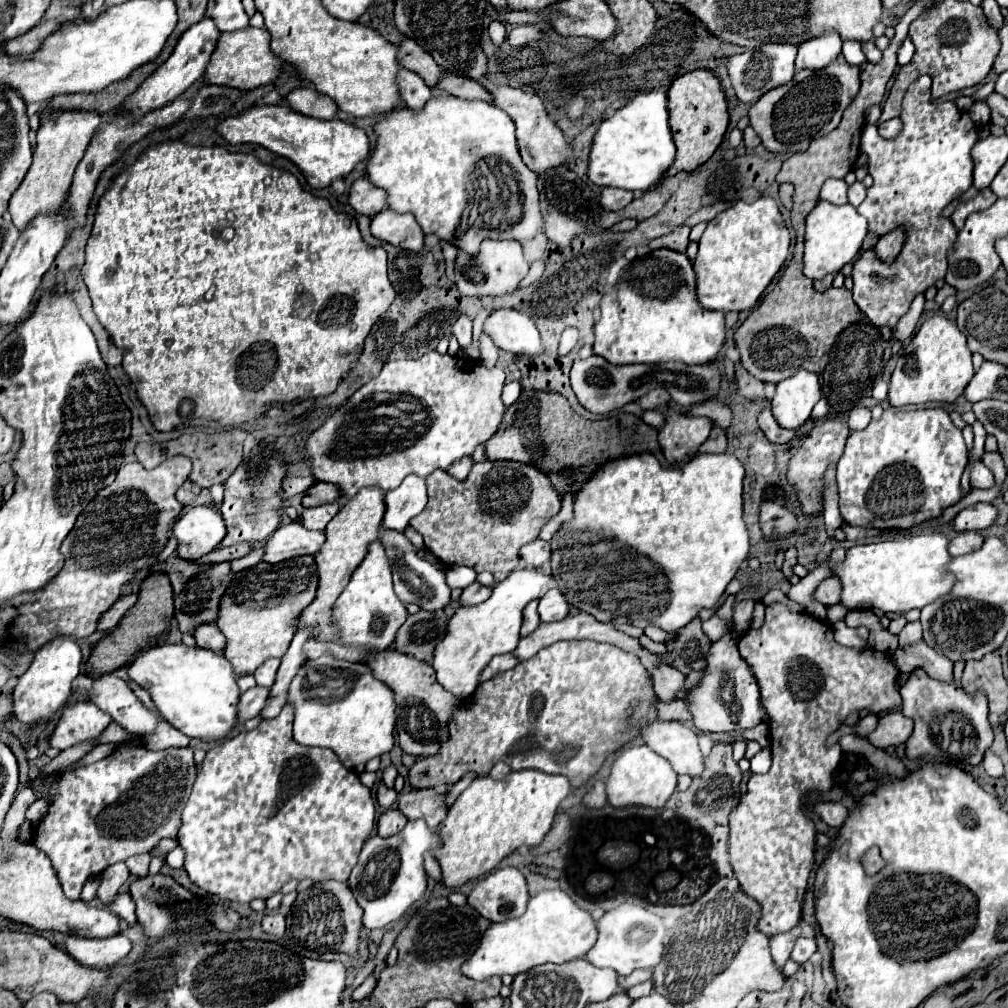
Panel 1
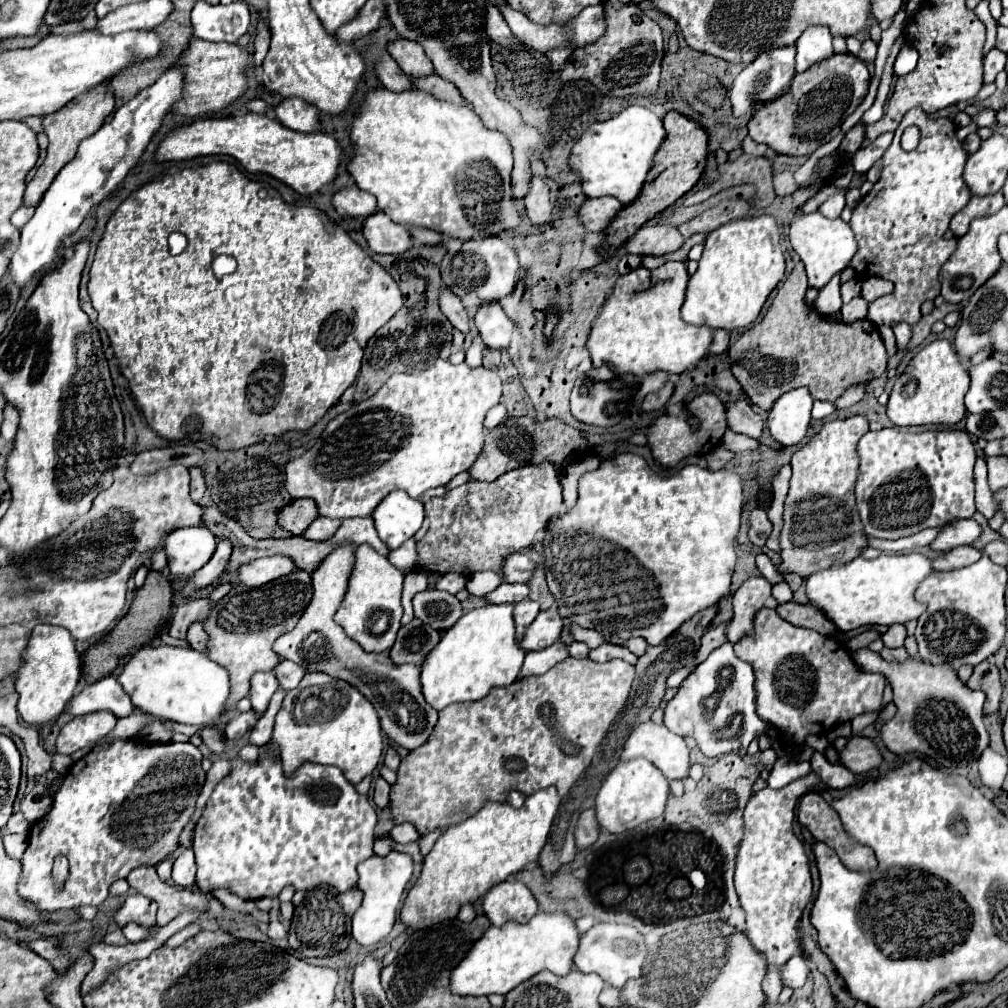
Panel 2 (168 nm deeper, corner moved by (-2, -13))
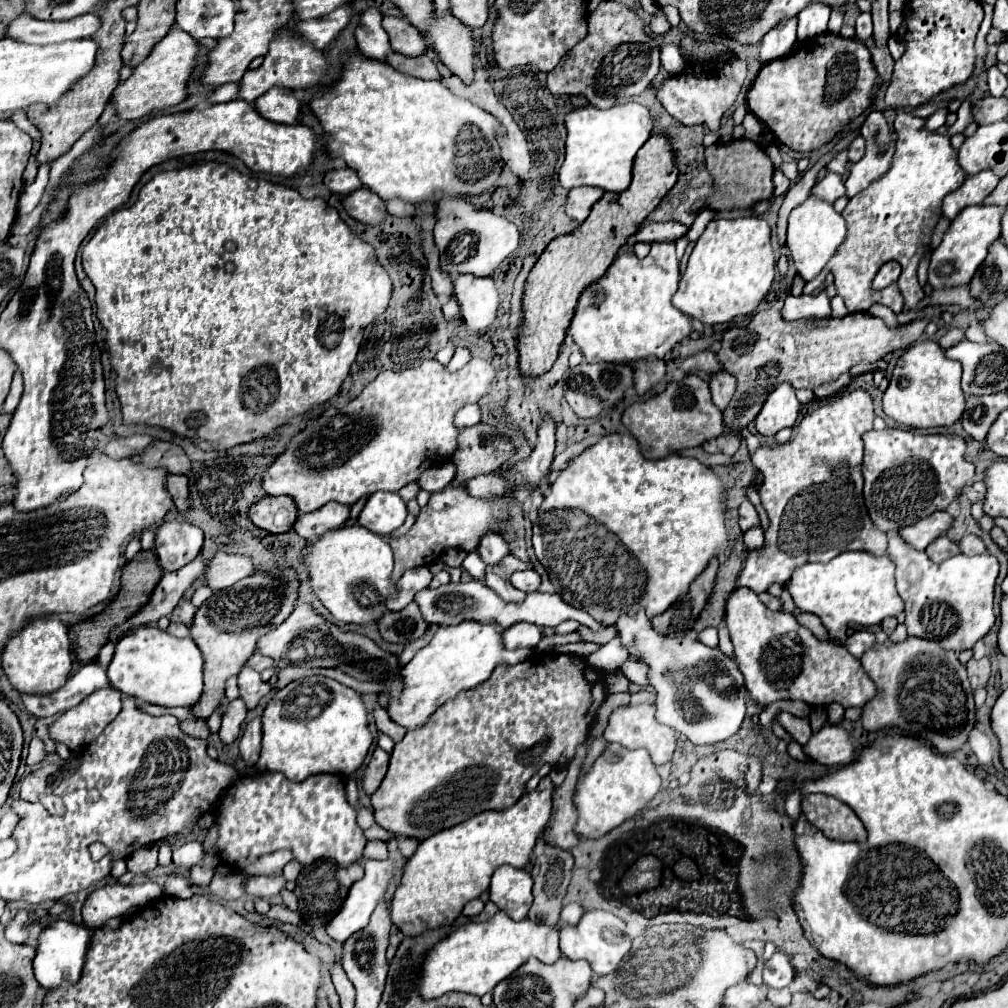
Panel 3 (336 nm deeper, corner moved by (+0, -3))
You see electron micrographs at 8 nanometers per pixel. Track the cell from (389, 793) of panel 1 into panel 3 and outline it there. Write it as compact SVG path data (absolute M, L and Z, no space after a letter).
M377 747L373 751L373 757L365 769L365 775L363 775L363 789L367 795L371 795L383 781L385 773L387 773L387 767L389 767L389 753L385 753L381 747Z

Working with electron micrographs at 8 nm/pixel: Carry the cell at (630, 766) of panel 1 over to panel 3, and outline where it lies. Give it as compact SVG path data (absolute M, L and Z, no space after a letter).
M607 745L605 751L589 767L589 771L585 771L577 781L573 801L577 809L575 833L581 839L603 837L611 829L619 827L623 821L635 817L635 813L641 811L659 789L661 777L645 749L631 751L621 745Z

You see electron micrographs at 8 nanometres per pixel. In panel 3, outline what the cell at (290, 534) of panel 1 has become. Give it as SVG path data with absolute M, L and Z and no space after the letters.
M213 553L213 557L209 559L209 565L205 569L205 583L213 589L225 589L233 583L237 583L239 579L245 579L249 575L255 573L255 567L251 563L249 557L243 555L227 555L227 553Z

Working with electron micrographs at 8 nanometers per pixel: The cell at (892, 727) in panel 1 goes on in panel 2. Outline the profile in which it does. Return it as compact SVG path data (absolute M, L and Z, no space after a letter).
M851 737L841 751L841 763L853 773L867 773L881 765L881 749L869 737Z

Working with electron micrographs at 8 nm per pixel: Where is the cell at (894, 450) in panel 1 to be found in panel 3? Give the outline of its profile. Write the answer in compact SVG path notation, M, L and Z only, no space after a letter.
M873 429L863 435L863 441L863 497L869 517L885 533L947 509L975 473L975 465L965 461L967 445L957 435L917 435L903 429Z

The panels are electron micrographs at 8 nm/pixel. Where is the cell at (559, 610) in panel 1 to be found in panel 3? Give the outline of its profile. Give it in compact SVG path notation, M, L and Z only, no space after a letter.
M517 623L503 631L503 645L505 649L519 649L519 647L535 647L541 641L541 627L533 627L531 623Z

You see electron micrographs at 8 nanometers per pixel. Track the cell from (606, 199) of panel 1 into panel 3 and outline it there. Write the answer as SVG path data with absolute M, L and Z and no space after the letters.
M573 187L567 195L567 203L565 203L565 211L571 219L583 223L593 207L593 203L597 203L601 199L601 189L597 187Z

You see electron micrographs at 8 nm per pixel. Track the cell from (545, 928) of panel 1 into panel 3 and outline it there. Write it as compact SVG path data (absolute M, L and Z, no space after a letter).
M499 911L489 921L471 921L459 925L453 933L449 933L437 945L433 945L433 949L429 949L429 953L425 955L425 963L421 965L419 995L423 999L437 999L443 993L459 991L483 997L527 959L535 957L543 963L555 963L559 955L561 951L557 927L537 925L529 919L513 921L503 911Z

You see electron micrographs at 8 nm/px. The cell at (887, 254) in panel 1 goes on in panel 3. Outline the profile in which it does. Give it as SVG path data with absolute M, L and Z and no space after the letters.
M897 261L885 263L873 279L873 289L883 289L883 287L895 283L899 279L899 273L901 273L901 265Z

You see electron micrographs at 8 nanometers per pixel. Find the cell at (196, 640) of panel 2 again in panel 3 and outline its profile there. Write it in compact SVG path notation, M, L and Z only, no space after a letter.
M179 601L179 605L171 613L171 621L181 621L185 625L191 625L195 611L197 611L197 607L193 607L191 601Z

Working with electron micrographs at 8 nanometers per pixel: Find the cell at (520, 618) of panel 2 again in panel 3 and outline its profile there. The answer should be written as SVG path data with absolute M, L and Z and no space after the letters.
M507 555L501 563L487 565L487 569L485 569L485 585L491 587L505 601L521 601L521 599L525 599L525 593L513 589L509 579L511 579L511 575L515 571L523 571L523 569L529 569L529 565L521 563L513 555Z

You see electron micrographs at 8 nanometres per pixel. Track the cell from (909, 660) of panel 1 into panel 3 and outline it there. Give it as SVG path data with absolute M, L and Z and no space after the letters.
M855 631L847 641L845 641L845 649L855 655L857 659L869 649L875 645L875 635L871 631Z

